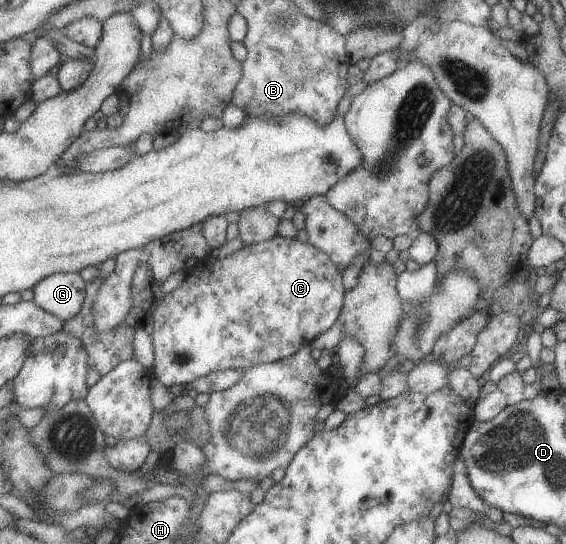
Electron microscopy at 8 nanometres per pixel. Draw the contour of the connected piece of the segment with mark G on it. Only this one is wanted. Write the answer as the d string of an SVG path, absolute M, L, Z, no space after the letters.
M79 272L51 274L34 287L34 301L63 323L77 317L86 300L85 279Z

